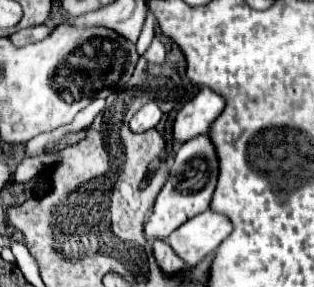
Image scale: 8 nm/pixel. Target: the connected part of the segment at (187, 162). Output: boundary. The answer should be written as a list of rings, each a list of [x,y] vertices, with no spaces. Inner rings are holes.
[[[208,134],[196,136],[188,142],[184,142],[178,148],[178,152],[174,154],[174,164],[170,168],[170,176],[168,176],[164,188],[158,192],[156,202],[150,210],[150,216],[144,224],[144,238],[148,242],[166,240],[184,222],[188,222],[196,214],[208,210],[212,192],[216,188],[216,180],[218,180],[218,160],[216,160],[216,150],[214,150]]]

